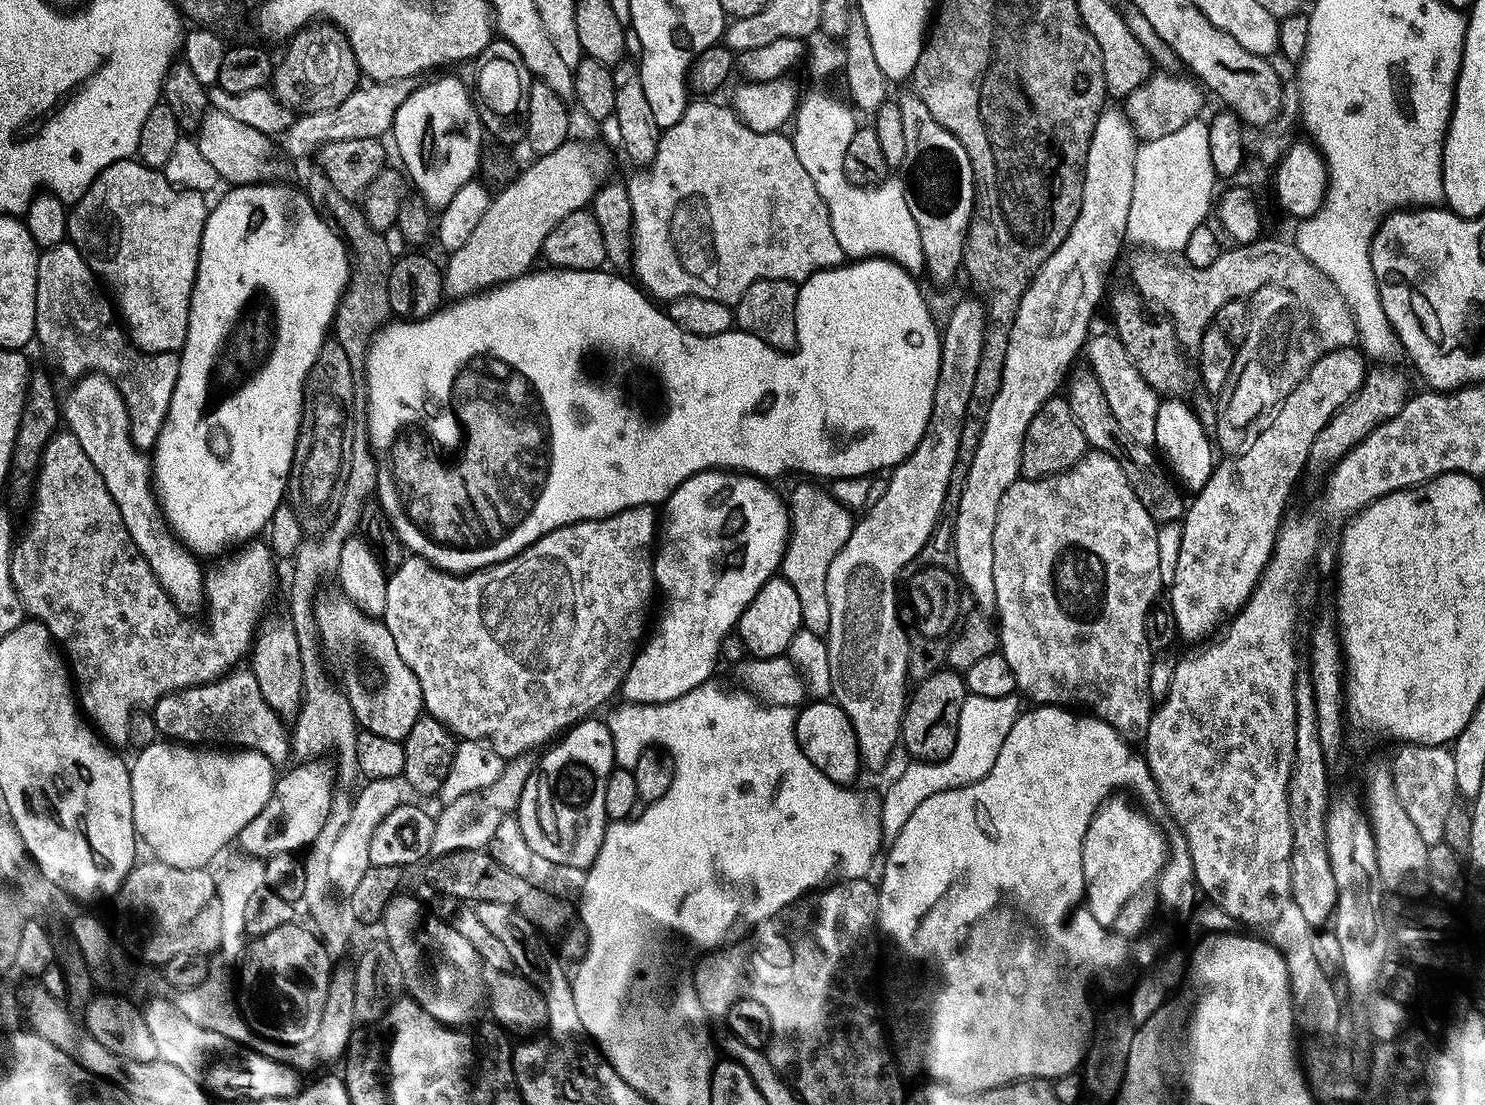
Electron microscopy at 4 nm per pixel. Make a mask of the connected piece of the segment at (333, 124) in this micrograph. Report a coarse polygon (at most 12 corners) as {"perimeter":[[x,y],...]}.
{"perimeter":[[361,86],[330,110],[297,115],[282,133],[296,162],[322,144],[380,140],[394,118]]}

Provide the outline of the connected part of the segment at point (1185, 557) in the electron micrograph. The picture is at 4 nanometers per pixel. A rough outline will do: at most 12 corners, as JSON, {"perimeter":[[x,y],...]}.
{"perimeter":[[1325,351],[1179,525],[1181,641],[1248,601],[1318,430],[1363,384]]}

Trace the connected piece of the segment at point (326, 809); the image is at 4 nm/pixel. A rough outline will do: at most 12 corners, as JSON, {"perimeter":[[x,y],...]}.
{"perimeter":[[334,768],[275,777],[236,836],[243,855],[299,853],[330,812]]}

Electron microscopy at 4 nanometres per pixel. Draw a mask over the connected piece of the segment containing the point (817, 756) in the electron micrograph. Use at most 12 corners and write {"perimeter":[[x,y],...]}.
{"perimeter":[[816,698],[796,712],[802,754],[855,785],[858,738],[846,710]]}

